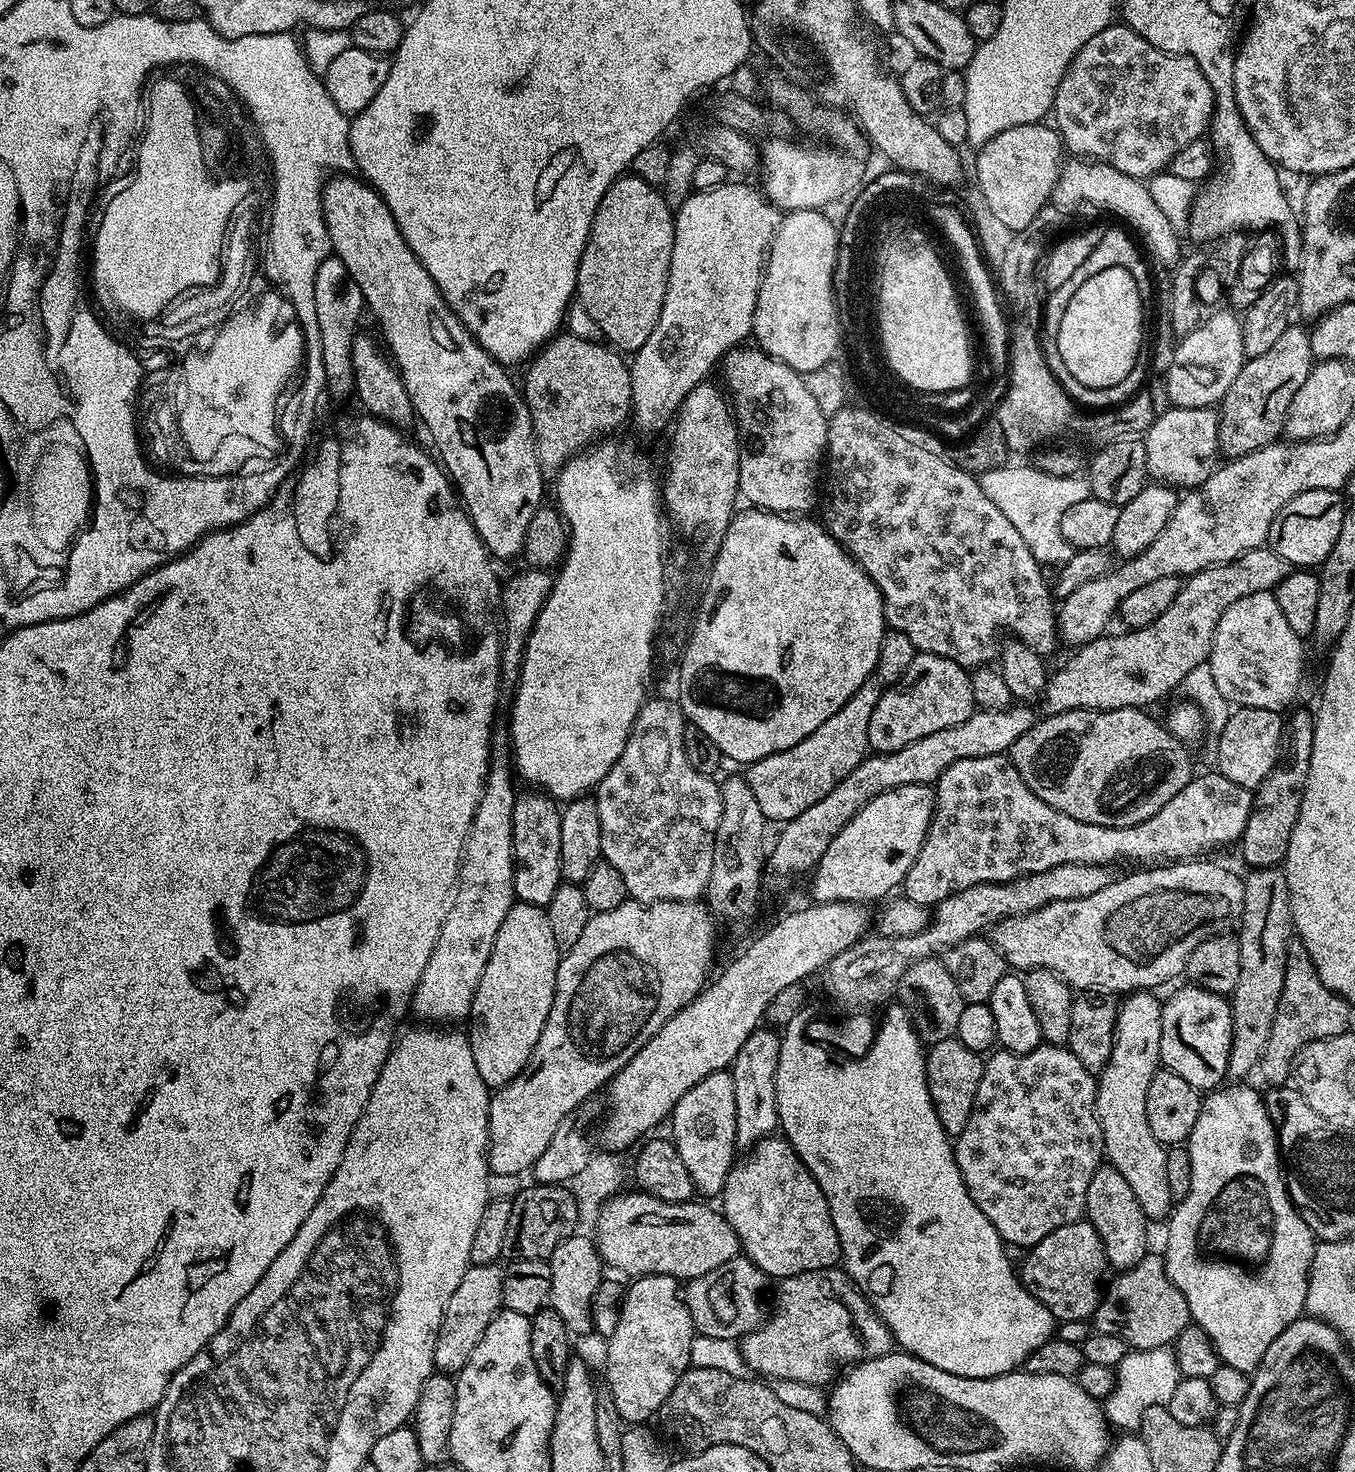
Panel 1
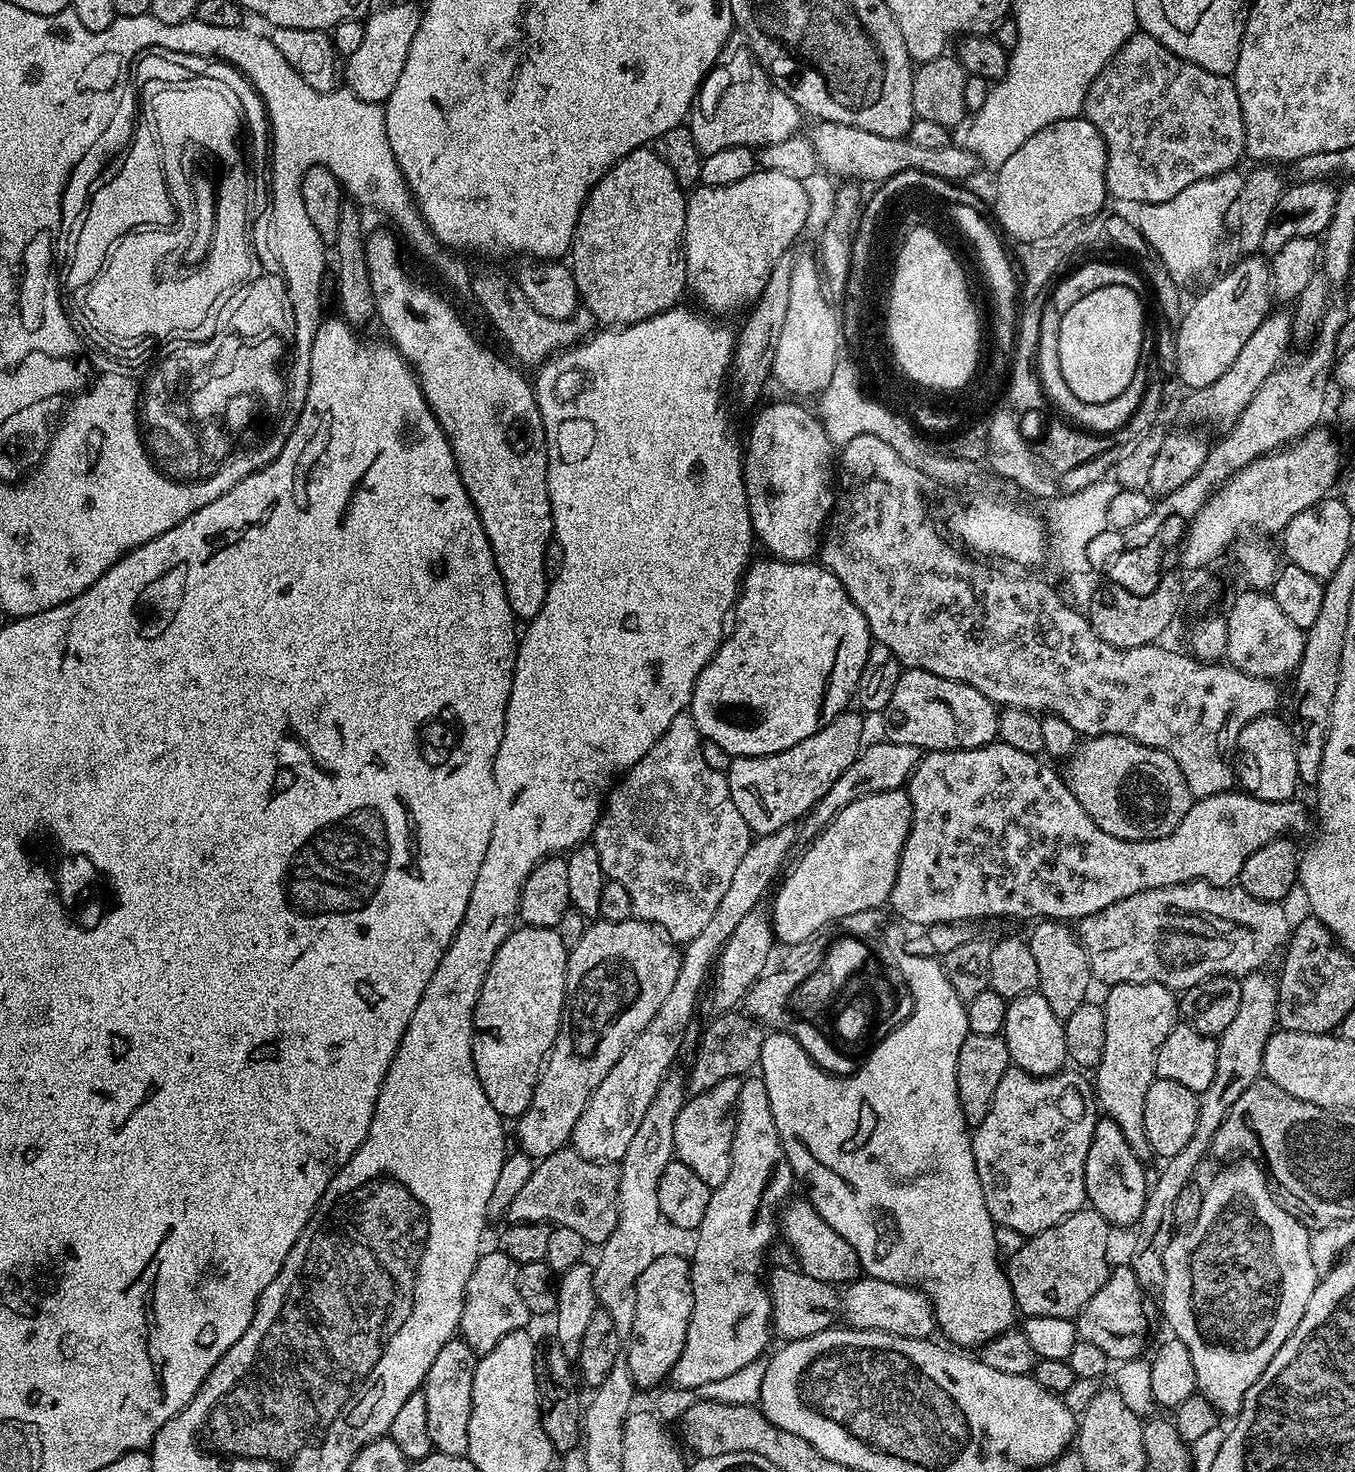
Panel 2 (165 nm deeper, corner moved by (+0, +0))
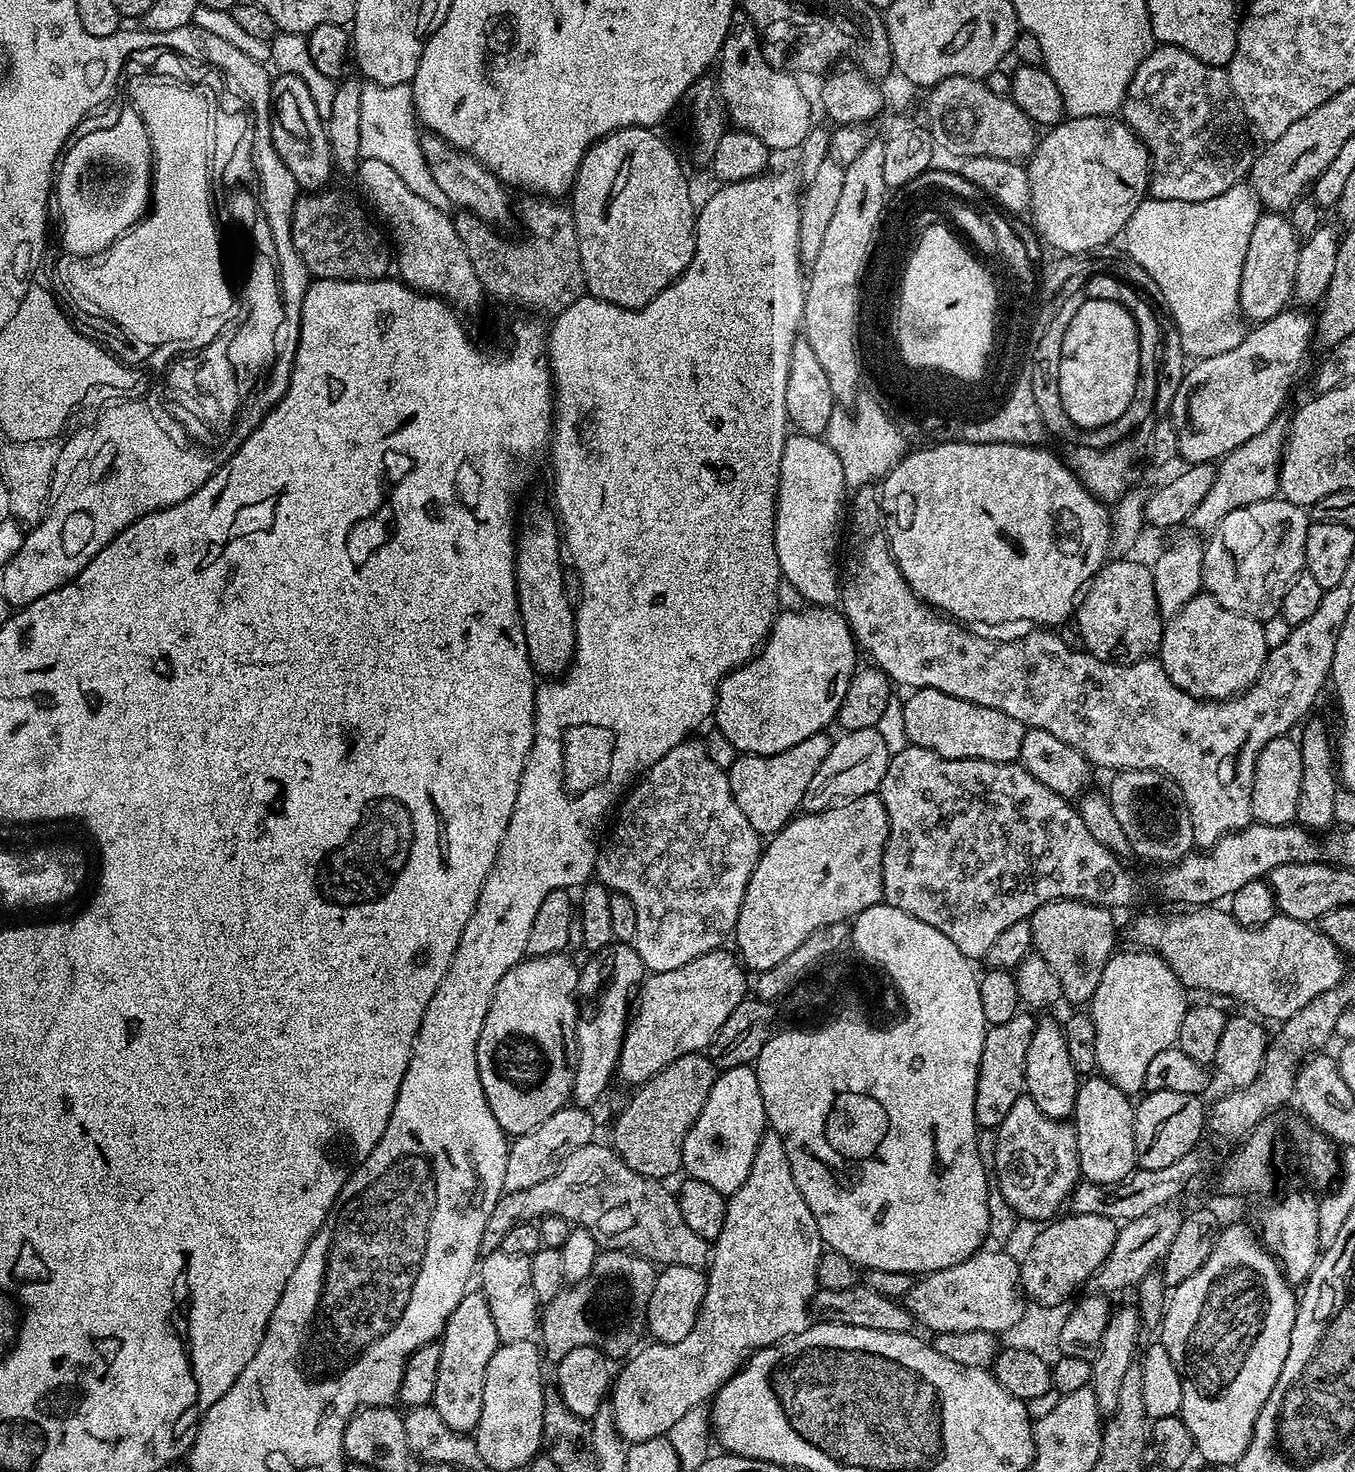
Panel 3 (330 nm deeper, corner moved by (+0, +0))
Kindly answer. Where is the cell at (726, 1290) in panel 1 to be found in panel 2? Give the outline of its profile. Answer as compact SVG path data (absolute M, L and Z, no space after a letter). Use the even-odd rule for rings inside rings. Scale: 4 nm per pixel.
M791 1267L776 1268L773 1272L771 1269L766 1276L768 1296L772 1300L772 1330L784 1342L810 1338L833 1327L842 1316L842 1296L833 1285L810 1278L799 1267Z

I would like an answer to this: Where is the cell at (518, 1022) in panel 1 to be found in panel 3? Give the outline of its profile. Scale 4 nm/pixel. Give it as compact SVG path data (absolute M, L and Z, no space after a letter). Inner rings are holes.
M567 955L528 956L515 964L498 982L488 1007L486 1022L478 1034L476 1061L478 1078L490 1102L498 1126L515 1138L542 1126L552 1114L569 1103L572 1094L574 1064L570 1057L576 1047L576 1014L580 968L567 960Z

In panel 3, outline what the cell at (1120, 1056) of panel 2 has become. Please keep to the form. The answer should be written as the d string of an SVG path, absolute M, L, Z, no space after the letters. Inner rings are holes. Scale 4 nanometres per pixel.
M1113 951L1102 970L1098 990L1094 990L1090 1001L1090 1015L1096 1031L1096 1066L1099 1075L1118 1086L1118 1090L1136 1094L1144 1087L1150 1061L1160 1051L1176 1044L1178 1030L1182 1030L1182 1018L1186 1018L1190 1007L1190 999L1172 967L1155 952L1120 951Z

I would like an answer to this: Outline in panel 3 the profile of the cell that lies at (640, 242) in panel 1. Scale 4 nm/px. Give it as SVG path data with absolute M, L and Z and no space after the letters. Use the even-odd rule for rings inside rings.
M623 128L603 136L596 144L589 146L588 153L578 166L576 181L572 183L570 207L574 226L578 230L578 250L582 250L582 270L588 287L587 295L610 302L619 308L645 308L655 296L662 294L662 290L666 290L666 286L670 286L682 275L686 266L690 266L690 258L694 258L698 208L695 203L692 205L692 192L688 189L688 180L684 177L684 168L680 165L679 158L672 153L671 146L658 133L659 131L651 128Z

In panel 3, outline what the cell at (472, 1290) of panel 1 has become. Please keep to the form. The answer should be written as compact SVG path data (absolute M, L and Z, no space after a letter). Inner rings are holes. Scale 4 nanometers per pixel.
M498 1251L483 1257L478 1264L479 1291L484 1293L490 1318L494 1318L494 1330L498 1330L501 1342L532 1340L538 1332L538 1305L534 1286L530 1282L530 1259L518 1254Z

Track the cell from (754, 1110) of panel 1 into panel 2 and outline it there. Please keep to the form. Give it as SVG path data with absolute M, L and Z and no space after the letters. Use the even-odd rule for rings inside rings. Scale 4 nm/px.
M749 1075L740 1081L738 1102L736 1103L736 1129L734 1130L734 1142L732 1143L730 1174L726 1174L726 1182L722 1182L722 1186L712 1189L710 1206L706 1206L706 1214L702 1217L700 1227L695 1229L694 1232L696 1249L693 1250L692 1256L690 1255L690 1267L688 1269L690 1282L692 1283L692 1317L690 1318L690 1326L686 1330L686 1346L682 1346L682 1354L678 1358L678 1362L672 1367L670 1380L675 1387L697 1388L698 1386L706 1386L710 1382L718 1382L718 1378L730 1378L730 1374L742 1370L742 1366L750 1366L750 1362L761 1359L765 1355L763 1352L766 1351L765 1353L767 1353L769 1351L768 1339L773 1339L774 1333L772 1330L772 1300L768 1296L768 1286L764 1277L766 1272L764 1255L767 1254L768 1247L772 1244L772 1239L778 1236L778 1217L786 1201L793 1195L793 1193L791 1194L792 1184L794 1185L792 1167L786 1158L782 1142L778 1138L778 1126L774 1126L774 1110L770 1110L770 1094L766 1094L766 1082L759 1075Z

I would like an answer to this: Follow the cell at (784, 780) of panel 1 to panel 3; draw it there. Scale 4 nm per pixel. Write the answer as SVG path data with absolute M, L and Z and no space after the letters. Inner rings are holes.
M823 731L810 738L802 738L798 746L790 746L769 756L740 754L734 766L727 768L734 802L738 802L738 810L746 814L746 822L750 822L756 832L775 834L797 815L802 794L806 794L806 786L810 786L810 778L818 774L818 766L826 762L826 754L830 754L832 749L833 737L828 735Z

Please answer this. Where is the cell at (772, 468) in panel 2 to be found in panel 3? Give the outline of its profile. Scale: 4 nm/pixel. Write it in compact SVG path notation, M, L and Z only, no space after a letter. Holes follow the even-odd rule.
M789 435L782 450L780 484L776 488L774 550L778 550L781 577L812 606L832 606L840 599L838 553L842 548L842 521L846 516L846 485L842 462L827 439Z

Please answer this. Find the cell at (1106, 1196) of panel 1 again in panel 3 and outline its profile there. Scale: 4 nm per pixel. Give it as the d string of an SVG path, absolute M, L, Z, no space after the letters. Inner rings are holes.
M1092 1074L1076 1089L1074 1127L1078 1138L1080 1175L1095 1184L1123 1184L1136 1171L1134 1118L1136 1110L1129 1093L1118 1090L1109 1080Z

